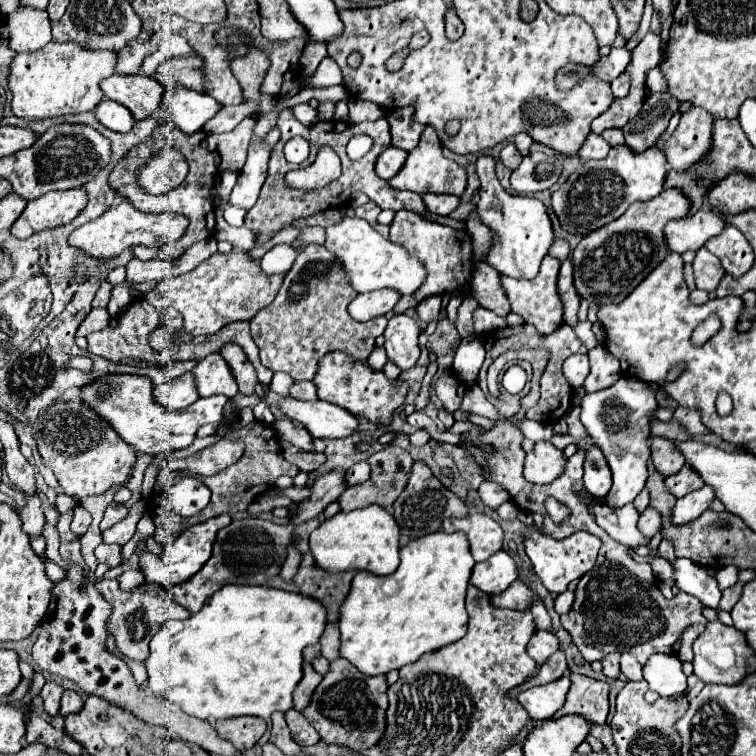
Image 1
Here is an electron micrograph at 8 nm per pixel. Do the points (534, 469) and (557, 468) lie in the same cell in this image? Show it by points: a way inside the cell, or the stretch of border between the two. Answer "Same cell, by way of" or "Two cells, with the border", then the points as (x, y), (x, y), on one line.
Same cell, by way of (540, 475)

